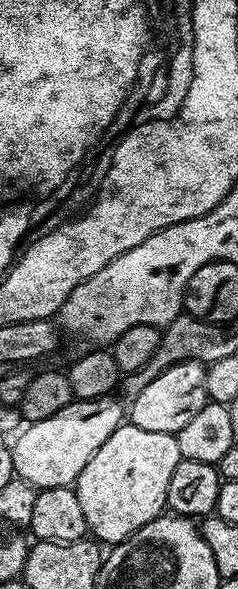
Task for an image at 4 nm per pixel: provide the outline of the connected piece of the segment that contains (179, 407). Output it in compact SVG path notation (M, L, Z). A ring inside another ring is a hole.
M184 361L151 379L139 395L135 395L127 405L128 424L143 427L143 431L159 431L176 435L187 427L187 422L199 415L209 401L207 379L205 378L206 366L199 361Z

